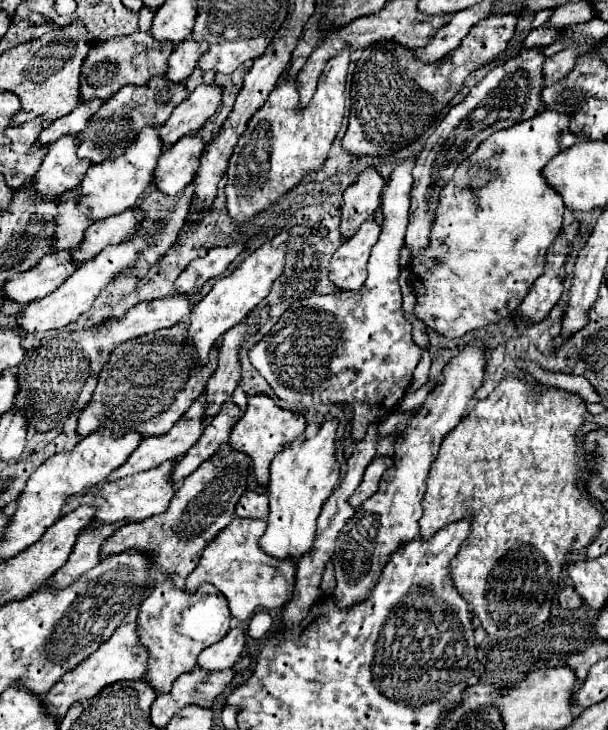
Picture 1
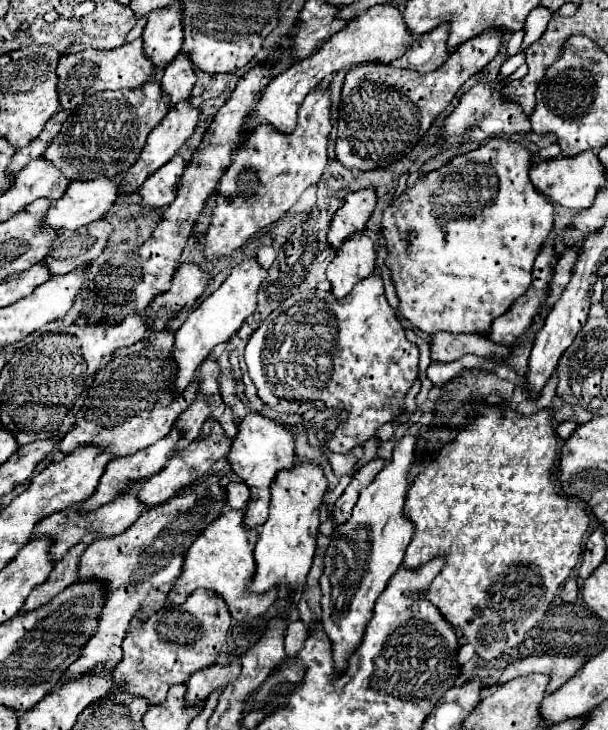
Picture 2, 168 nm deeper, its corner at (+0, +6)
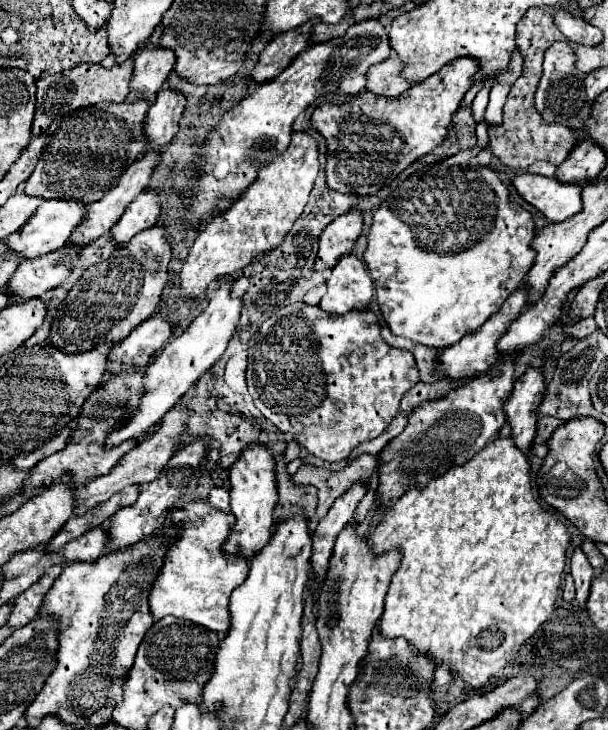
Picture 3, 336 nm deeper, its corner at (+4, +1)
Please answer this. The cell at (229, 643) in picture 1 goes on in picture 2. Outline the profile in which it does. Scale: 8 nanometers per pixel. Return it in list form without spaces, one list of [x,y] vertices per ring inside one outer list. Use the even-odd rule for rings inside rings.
[[[233,653],[225,655],[225,663],[211,665],[209,669],[203,669],[201,673],[195,673],[187,681],[187,693],[185,693],[185,705],[201,705],[209,699],[213,691],[223,691],[229,683],[233,683],[239,677],[239,659]]]

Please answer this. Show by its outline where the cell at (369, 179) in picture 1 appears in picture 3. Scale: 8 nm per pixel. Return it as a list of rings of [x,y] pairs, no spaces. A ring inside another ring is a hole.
[[[349,210],[341,218],[335,218],[319,236],[319,252],[315,260],[315,270],[333,268],[339,258],[351,252],[355,240],[363,228],[363,214],[359,210]]]

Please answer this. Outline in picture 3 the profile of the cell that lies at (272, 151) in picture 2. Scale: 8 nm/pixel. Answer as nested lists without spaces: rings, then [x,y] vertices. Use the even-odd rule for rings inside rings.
[[[293,130],[289,148],[259,170],[257,180],[229,206],[229,210],[215,214],[199,232],[191,252],[181,268],[181,294],[199,296],[209,282],[223,274],[233,274],[247,266],[257,252],[267,252],[279,246],[285,234],[291,232],[293,222],[301,216],[313,182],[319,172],[319,144],[307,132]]]

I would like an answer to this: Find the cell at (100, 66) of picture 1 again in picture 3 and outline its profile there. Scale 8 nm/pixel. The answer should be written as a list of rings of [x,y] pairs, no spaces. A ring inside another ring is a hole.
[[[133,60],[123,62],[121,66],[113,66],[113,68],[103,68],[101,64],[97,66],[89,66],[89,64],[81,64],[81,66],[73,66],[73,70],[63,70],[61,74],[53,74],[49,78],[43,78],[37,82],[37,106],[35,106],[35,122],[33,122],[33,134],[39,136],[43,134],[49,124],[53,122],[55,116],[77,110],[77,108],[85,108],[85,106],[93,106],[99,102],[125,102],[127,94],[129,94],[129,82],[131,82],[131,74],[133,74]]]

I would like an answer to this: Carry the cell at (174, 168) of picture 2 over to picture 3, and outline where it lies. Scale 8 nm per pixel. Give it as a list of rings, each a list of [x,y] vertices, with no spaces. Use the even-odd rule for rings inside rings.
[[[143,190],[125,210],[121,220],[111,228],[113,240],[125,246],[137,232],[151,228],[161,214],[163,194],[157,190]]]

